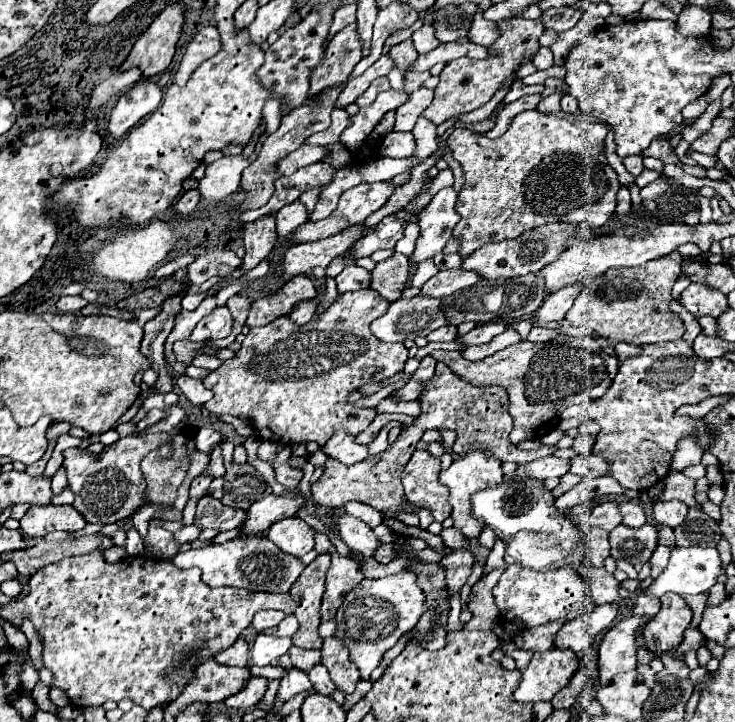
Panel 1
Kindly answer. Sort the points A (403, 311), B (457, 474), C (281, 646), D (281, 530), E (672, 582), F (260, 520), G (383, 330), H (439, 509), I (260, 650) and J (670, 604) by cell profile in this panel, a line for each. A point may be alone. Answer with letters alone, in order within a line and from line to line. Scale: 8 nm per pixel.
A G
B
C I
D
E
F
H
J

